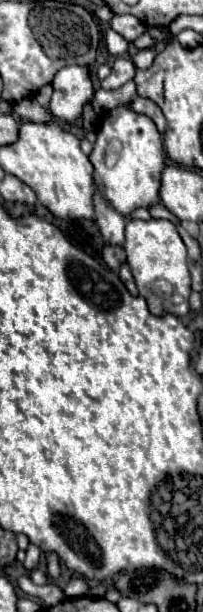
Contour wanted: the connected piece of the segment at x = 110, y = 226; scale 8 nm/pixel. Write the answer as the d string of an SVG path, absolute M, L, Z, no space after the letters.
M100 191L94 193L94 221L96 221L106 243L110 243L110 245L122 245L124 243L126 217L120 215Z

